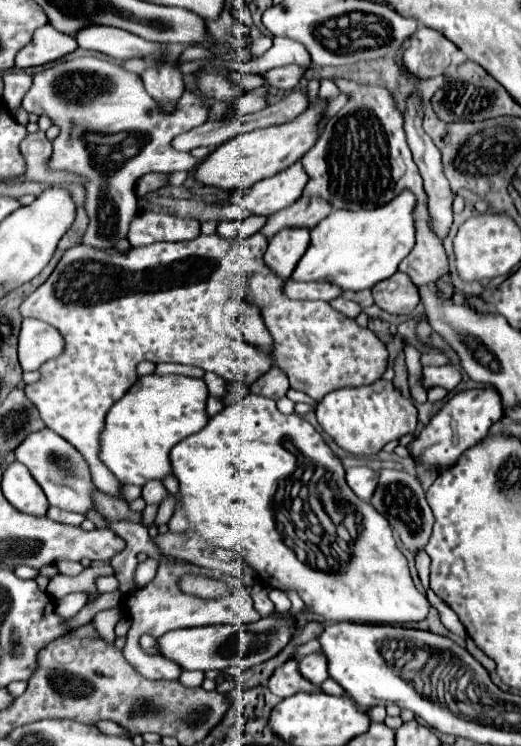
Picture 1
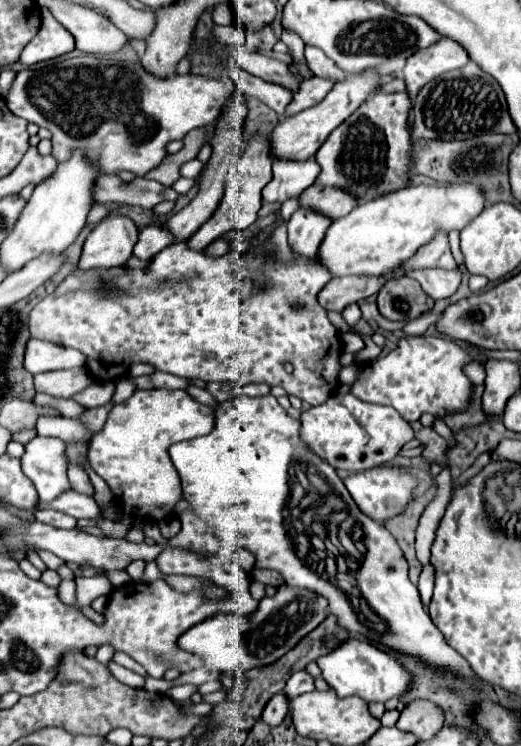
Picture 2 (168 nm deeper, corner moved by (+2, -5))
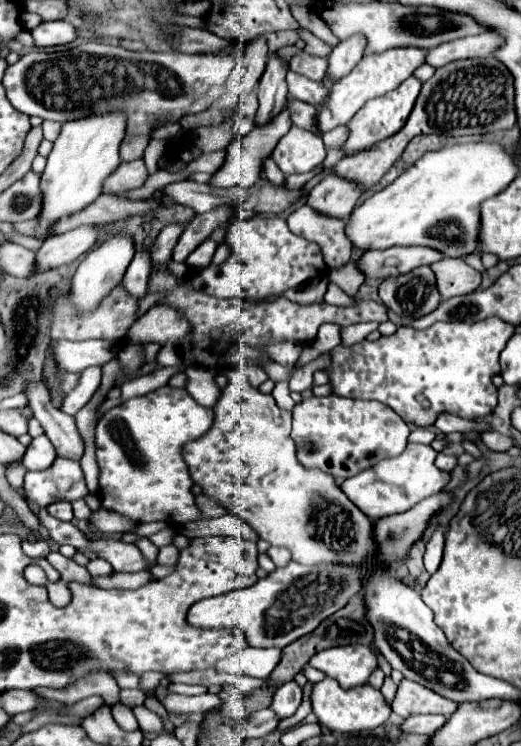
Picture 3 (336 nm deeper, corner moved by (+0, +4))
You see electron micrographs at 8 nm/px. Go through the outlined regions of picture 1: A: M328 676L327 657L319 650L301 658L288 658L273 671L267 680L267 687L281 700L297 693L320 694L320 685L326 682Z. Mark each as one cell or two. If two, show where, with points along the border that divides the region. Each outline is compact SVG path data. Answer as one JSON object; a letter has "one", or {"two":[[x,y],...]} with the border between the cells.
{"A":{"two":[[299,658],[297,669],[319,686]]}}

